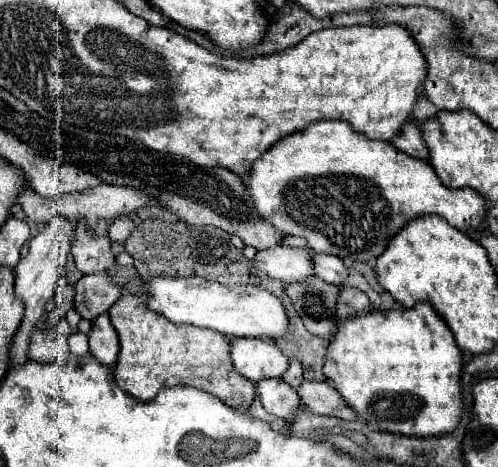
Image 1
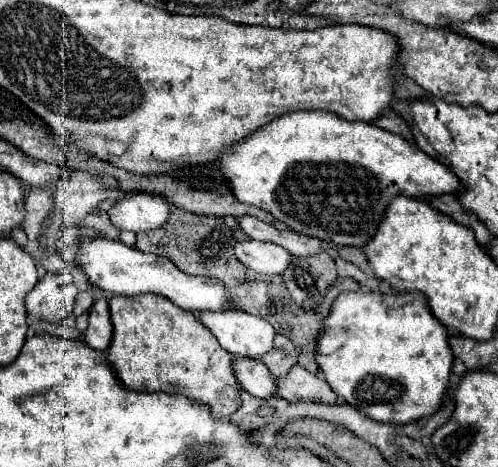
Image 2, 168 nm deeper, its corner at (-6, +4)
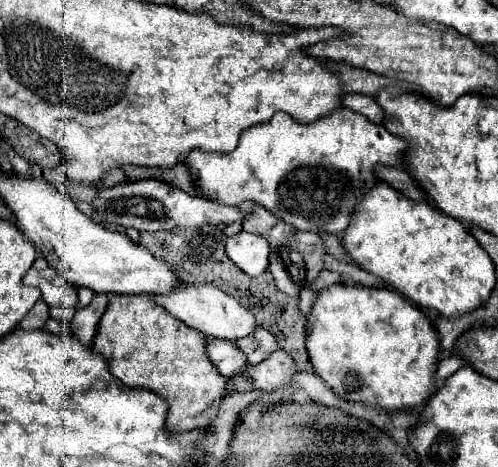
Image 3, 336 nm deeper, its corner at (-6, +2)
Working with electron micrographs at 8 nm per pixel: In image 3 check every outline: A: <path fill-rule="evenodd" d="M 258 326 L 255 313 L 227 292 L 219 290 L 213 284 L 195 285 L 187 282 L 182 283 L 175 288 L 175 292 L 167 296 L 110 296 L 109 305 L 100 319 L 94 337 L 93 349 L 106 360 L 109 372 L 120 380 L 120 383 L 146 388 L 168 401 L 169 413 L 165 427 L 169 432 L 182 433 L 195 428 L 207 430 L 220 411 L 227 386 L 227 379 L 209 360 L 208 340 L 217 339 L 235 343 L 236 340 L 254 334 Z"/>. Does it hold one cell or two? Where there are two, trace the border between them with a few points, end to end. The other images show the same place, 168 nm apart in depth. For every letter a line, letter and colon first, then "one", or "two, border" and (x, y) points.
A: two, border (153, 297), (175, 317), (200, 331), (208, 339)

